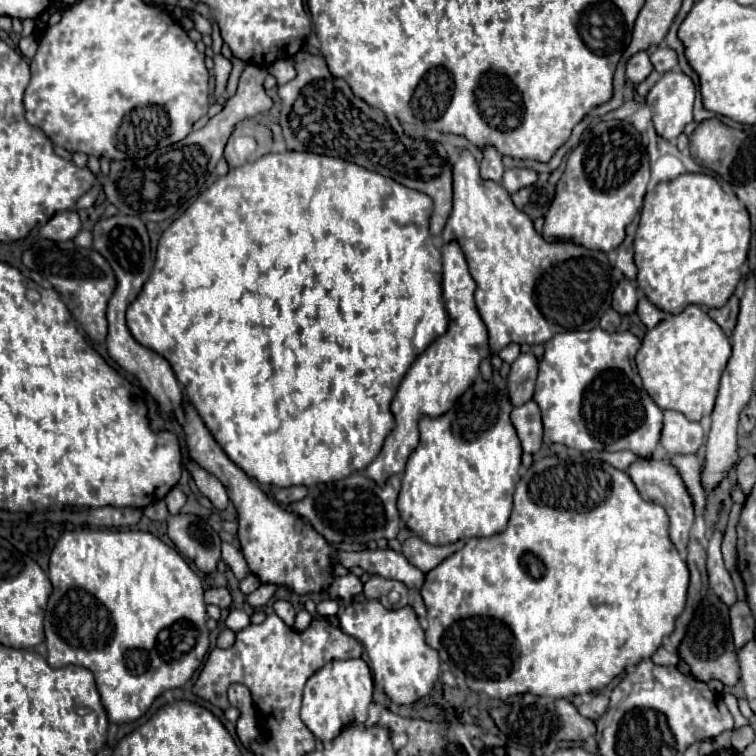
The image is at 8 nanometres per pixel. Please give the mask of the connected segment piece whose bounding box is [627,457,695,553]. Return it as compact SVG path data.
M641 459L637 463L633 463L629 469L627 469L631 481L635 483L637 491L641 493L641 497L645 501L653 501L653 503L659 503L669 519L671 519L671 525L669 525L669 537L673 541L673 545L677 547L679 553L685 553L687 551L687 541L689 541L689 531L691 531L691 525L693 525L693 501L677 473L677 469L669 463L669 459Z

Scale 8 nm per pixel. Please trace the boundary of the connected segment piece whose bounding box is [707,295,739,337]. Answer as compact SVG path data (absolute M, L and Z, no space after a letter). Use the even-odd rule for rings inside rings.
M731 295L729 301L723 307L709 309L707 313L713 321L717 321L717 325L725 331L725 335L731 337L731 333L735 329L735 323L737 323L737 315L739 315L739 299L735 295Z

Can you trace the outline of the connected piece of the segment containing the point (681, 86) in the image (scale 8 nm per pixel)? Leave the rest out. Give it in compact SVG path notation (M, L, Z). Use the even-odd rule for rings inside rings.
M667 71L651 87L647 93L647 107L651 109L655 129L663 139L677 139L685 125L693 121L693 101L695 83L683 71Z

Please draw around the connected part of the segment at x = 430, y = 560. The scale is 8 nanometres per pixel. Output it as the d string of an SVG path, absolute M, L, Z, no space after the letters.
M411 535L407 541L403 541L403 555L419 567L423 573L431 571L435 565L439 565L443 559L447 559L451 553L459 551L465 545L465 541L449 543L449 545L431 545L425 543L421 537Z

